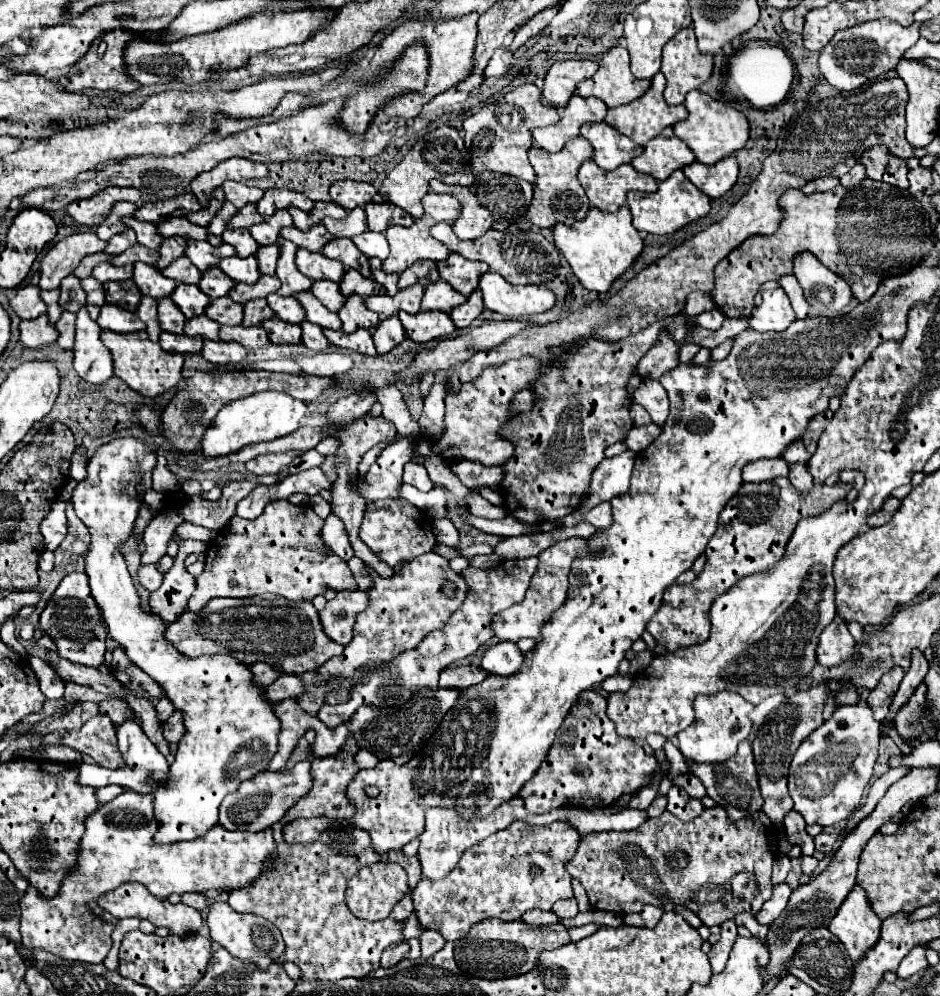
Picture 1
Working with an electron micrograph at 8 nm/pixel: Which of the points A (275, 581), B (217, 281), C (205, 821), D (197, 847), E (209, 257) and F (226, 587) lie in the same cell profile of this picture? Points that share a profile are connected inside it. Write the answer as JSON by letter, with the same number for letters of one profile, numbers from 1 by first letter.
{"A":1,"B":2,"C":3,"D":4,"E":5,"F":1}

